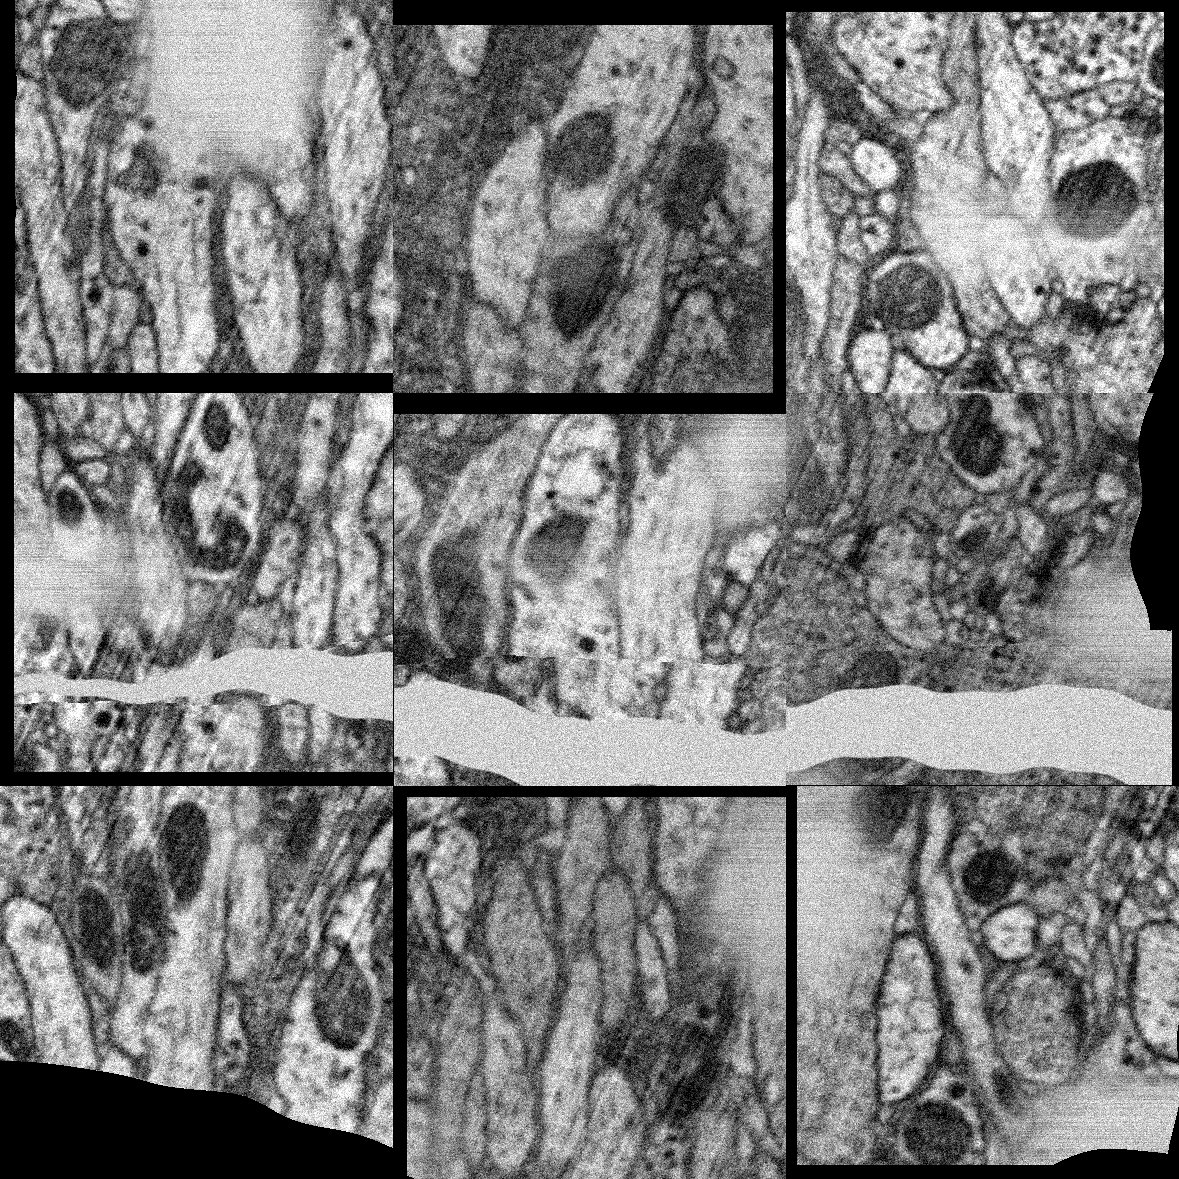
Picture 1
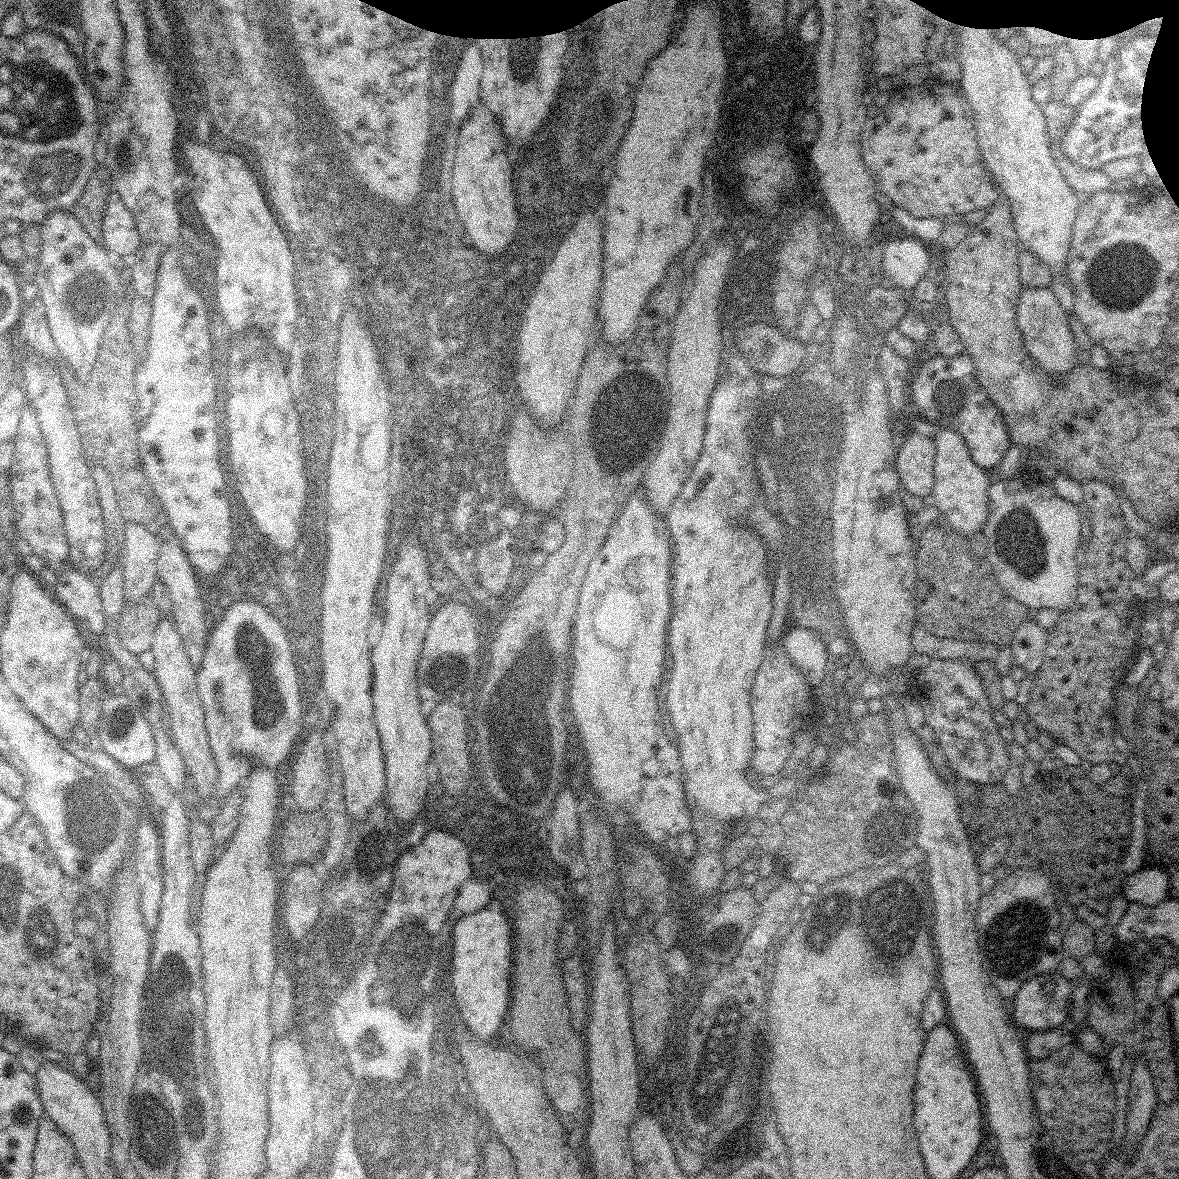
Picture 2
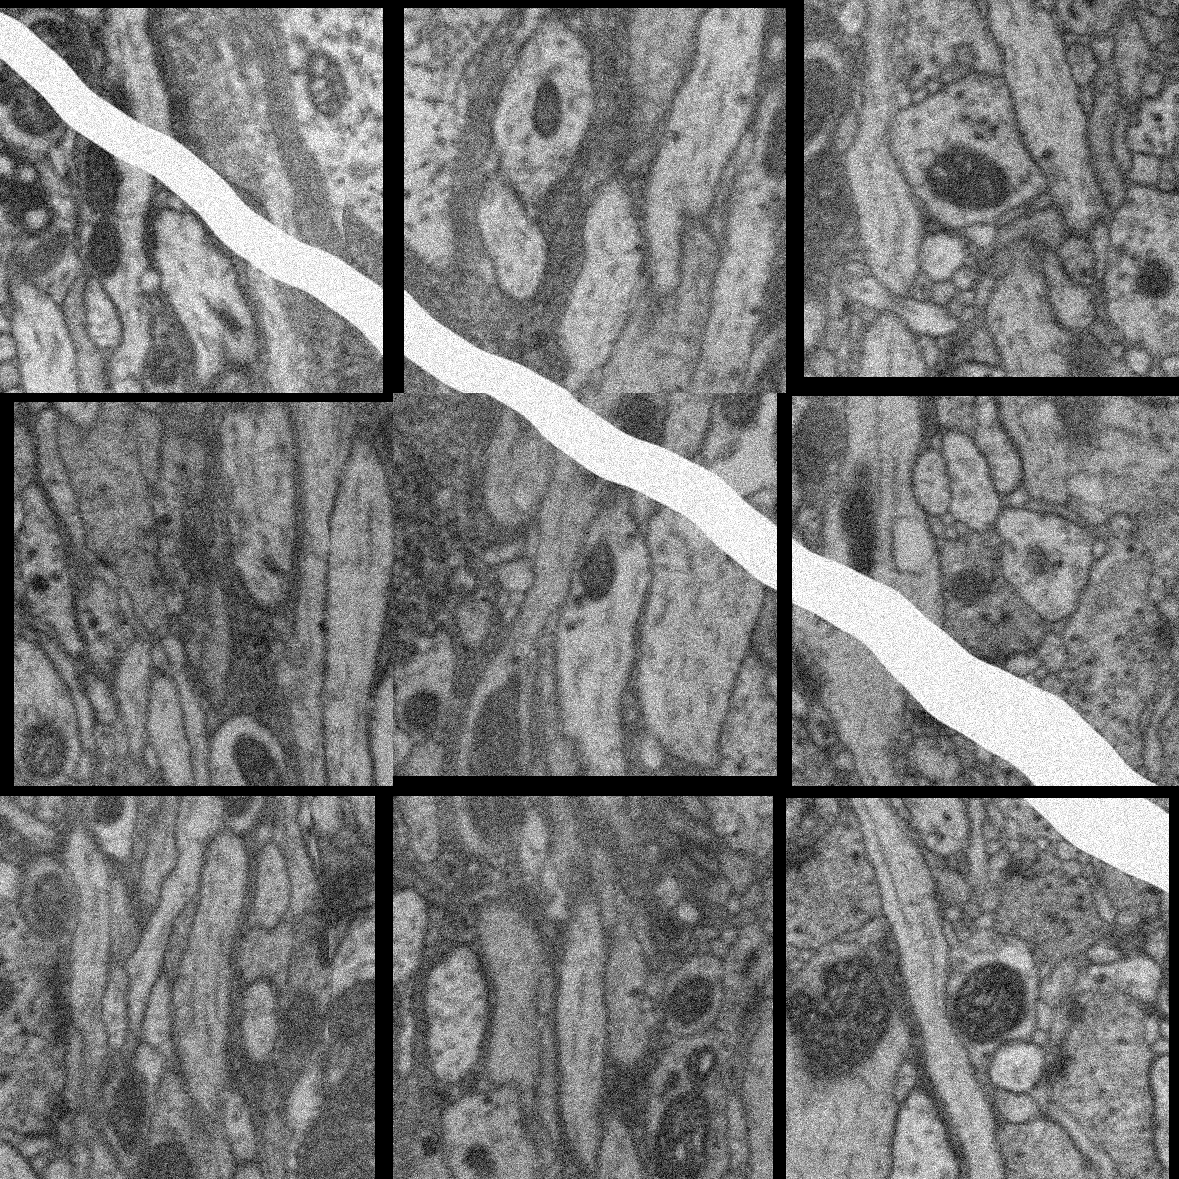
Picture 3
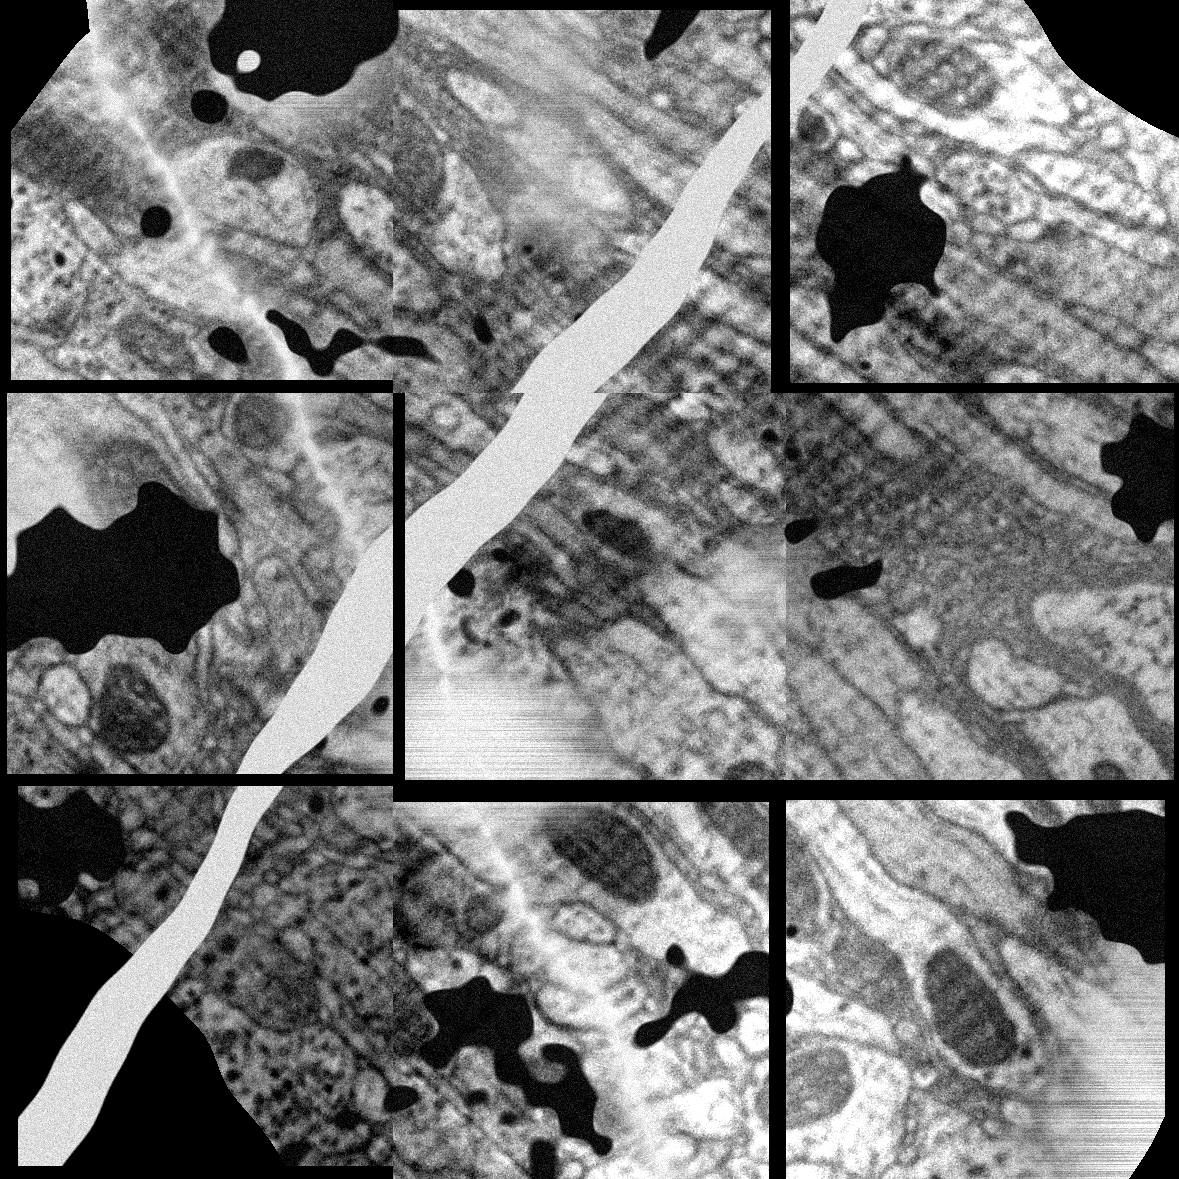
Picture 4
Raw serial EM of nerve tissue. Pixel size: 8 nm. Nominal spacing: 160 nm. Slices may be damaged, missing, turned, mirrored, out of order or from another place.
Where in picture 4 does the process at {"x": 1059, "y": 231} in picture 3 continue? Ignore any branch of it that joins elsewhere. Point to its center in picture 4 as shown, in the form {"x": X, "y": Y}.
{"x": 710, "y": 1155}

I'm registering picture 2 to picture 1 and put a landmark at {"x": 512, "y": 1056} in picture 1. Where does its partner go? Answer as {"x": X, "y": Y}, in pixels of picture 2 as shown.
{"x": 549, "y": 1161}

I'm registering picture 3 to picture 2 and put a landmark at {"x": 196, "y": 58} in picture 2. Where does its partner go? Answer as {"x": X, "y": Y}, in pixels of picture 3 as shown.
{"x": 199, "y": 119}

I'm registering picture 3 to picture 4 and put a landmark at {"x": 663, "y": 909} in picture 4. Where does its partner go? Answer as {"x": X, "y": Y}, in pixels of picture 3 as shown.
{"x": 874, "y": 418}

